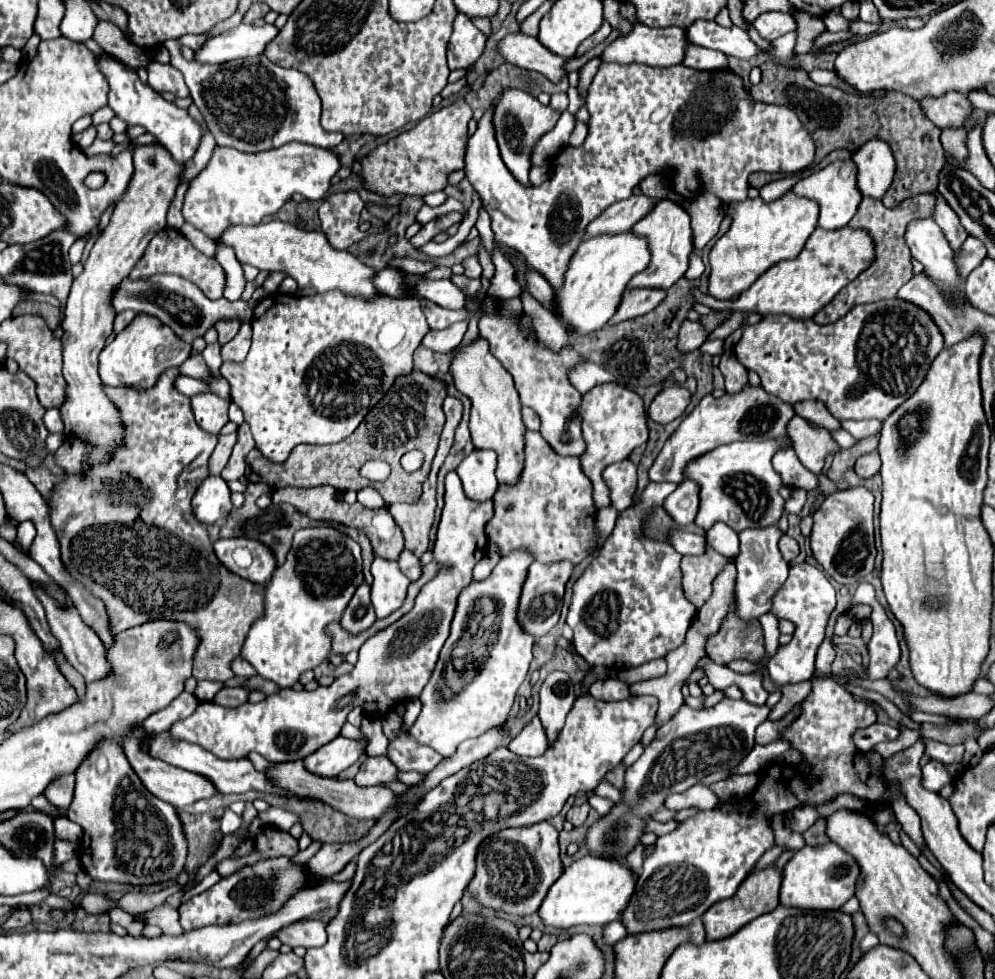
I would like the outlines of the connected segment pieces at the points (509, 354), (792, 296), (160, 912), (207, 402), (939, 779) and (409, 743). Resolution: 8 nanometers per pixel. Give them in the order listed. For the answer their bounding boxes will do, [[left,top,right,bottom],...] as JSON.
[[478,297,584,455],[692,227,874,319],[142,903,184,935],[190,393,228,435],[922,761,952,791],[387,733,442,775]]

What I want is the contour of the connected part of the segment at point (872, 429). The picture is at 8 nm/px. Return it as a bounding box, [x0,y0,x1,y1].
[842,419,882,439]

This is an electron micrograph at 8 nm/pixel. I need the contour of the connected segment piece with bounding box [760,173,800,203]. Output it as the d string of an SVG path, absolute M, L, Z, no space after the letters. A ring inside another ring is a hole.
M794 173L794 175L788 175L784 179L778 179L778 181L772 181L772 183L766 183L762 189L760 189L760 197L768 203L768 201L774 201L778 197L782 197L786 191L790 191L790 187L800 179L800 173Z

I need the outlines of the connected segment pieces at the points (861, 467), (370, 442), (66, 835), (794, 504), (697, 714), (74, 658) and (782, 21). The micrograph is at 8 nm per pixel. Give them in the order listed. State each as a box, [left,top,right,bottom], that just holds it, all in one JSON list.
[[854,453,880,479],[246,371,446,505],[54,816,82,843],[785,488,807,514],[584,699,770,861],[30,581,110,683],[752,11,796,41]]

